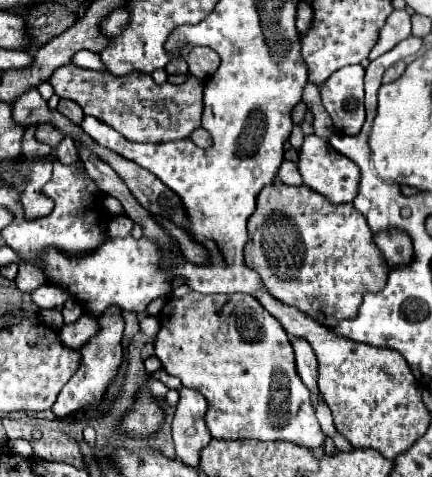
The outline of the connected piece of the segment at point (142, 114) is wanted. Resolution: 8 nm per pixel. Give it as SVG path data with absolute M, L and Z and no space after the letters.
M72 63L54 71L48 81L58 97L76 101L86 115L92 115L130 141L138 143L162 143L186 139L196 127L200 127L202 115L202 89L204 81L188 77L182 85L156 85L150 75L132 73L128 77L116 77L110 73L98 73L90 69L80 69Z

